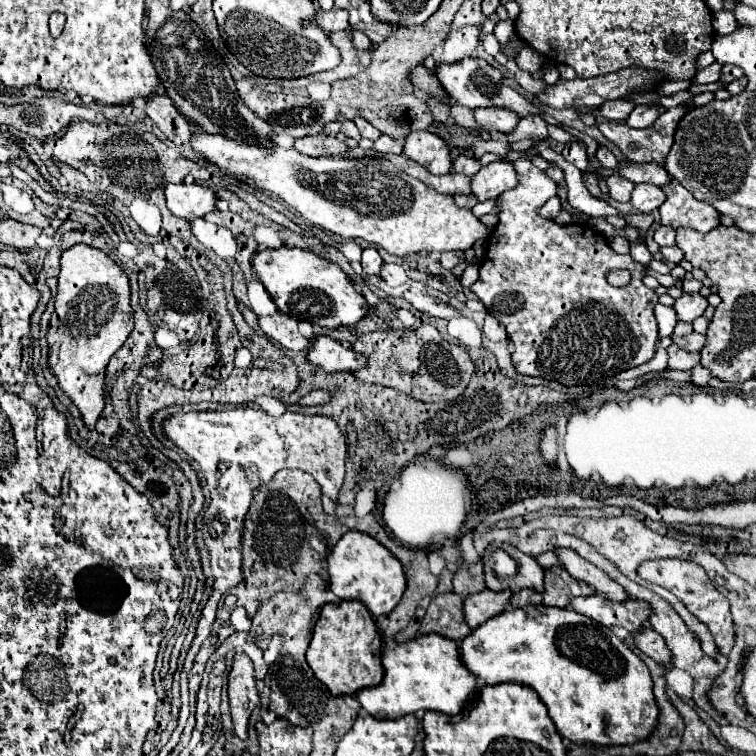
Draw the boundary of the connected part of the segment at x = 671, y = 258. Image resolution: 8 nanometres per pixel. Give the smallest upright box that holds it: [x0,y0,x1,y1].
[659,247,683,265]

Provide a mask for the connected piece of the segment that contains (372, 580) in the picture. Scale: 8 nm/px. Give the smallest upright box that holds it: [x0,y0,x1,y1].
[327,531,405,615]

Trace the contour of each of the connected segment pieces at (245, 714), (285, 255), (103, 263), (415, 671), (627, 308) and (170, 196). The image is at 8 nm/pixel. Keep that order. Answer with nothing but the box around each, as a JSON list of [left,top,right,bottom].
[[229,653,259,741],[251,247,367,329],[47,245,133,431],[355,633,475,719],[469,159,659,387],[165,185,215,219]]

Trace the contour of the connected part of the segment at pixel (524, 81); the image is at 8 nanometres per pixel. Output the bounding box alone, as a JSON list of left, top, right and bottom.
[495,52,547,95]

